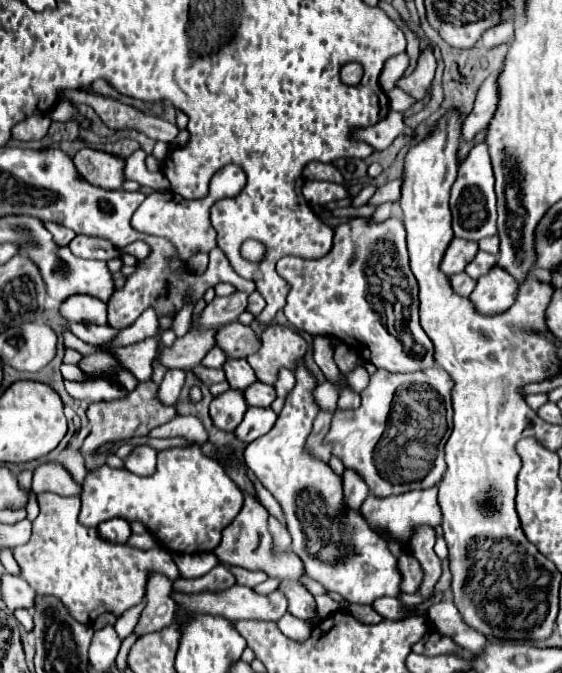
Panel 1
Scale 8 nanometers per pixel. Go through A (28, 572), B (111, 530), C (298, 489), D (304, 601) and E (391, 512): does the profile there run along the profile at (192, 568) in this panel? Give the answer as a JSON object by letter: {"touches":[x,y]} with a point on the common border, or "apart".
{"A":{"touches":[176,565]},"B":"apart","C":"apart","D":{"touches":[216,557]},"E":"apart"}

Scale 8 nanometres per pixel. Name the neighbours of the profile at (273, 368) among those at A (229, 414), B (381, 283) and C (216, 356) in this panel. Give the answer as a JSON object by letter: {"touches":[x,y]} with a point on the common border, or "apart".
{"A":"apart","B":{"touches":[294,328]},"C":"apart"}

